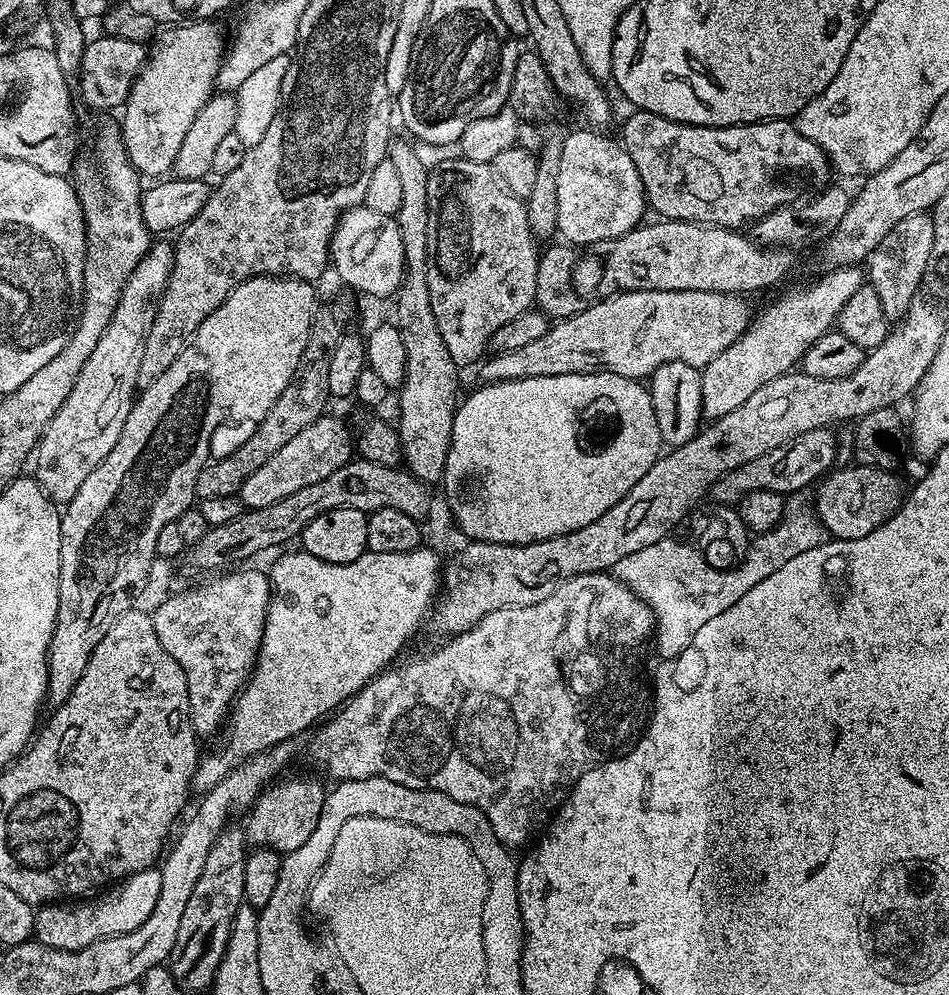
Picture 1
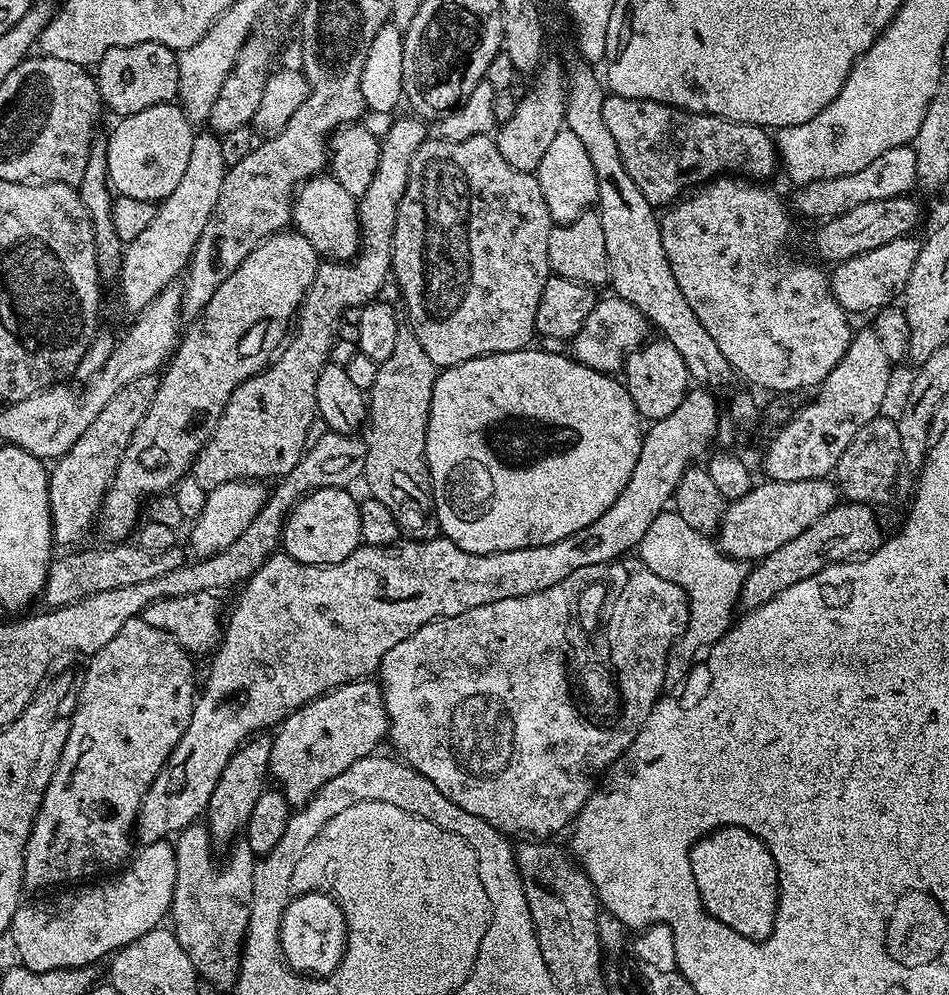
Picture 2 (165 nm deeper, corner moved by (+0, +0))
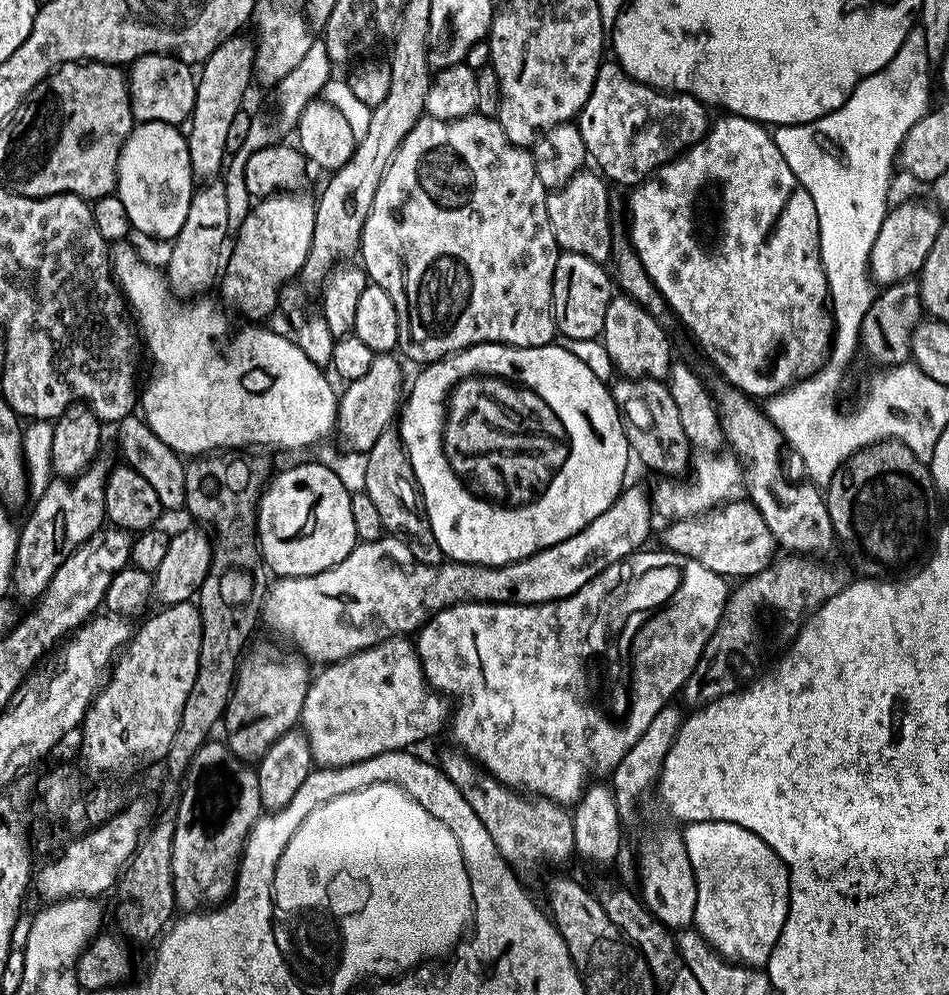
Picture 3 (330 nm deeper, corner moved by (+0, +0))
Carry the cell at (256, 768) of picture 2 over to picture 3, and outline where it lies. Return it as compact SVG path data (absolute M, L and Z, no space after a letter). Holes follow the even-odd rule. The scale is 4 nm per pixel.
M255 644L243 653L240 667L236 669L236 683L222 721L222 728L228 731L228 749L245 762L258 762L282 734L299 725L302 702L306 702L310 683L309 665L299 652L276 644Z

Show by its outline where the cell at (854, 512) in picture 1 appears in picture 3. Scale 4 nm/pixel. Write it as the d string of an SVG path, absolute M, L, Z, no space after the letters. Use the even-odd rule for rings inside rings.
M728 502L699 516L676 518L665 524L668 525L660 540L667 551L694 558L694 562L702 562L706 570L714 570L714 574L725 578L747 578L758 574L773 563L778 552L770 526L766 526L762 514L751 502Z

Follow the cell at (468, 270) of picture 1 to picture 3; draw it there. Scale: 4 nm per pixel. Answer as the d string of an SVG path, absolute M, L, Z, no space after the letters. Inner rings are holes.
M427 114L421 116L386 166L382 182L378 182L374 202L370 205L370 214L366 214L364 219L358 249L359 259L364 271L368 273L369 281L382 286L382 290L390 294L394 310L398 310L398 352L405 361L417 360L417 365L423 366L475 344L509 344L515 348L537 348L551 344L557 339L552 295L554 266L562 249L557 246L554 230L550 226L548 194L549 189L544 188L538 178L538 170L534 170L531 151L527 147L510 142L510 138L506 138L506 130L502 130L496 116L473 114L457 120L439 120Z

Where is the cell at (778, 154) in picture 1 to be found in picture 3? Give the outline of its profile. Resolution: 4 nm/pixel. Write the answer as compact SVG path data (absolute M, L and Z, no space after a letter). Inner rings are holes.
M615 62L601 63L598 74L594 78L594 86L590 90L590 98L586 98L586 106L582 106L578 117L578 127L582 134L582 142L586 146L588 156L596 159L595 167L613 185L628 184L635 186L648 179L656 169L669 164L681 152L703 138L710 127L709 109L701 104L695 96L686 96L683 92L651 88L649 84L639 84L622 70Z

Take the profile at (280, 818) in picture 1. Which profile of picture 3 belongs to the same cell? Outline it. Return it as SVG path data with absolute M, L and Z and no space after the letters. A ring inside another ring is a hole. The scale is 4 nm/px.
M395 636L370 646L358 654L350 654L338 662L321 667L320 673L311 677L306 690L306 702L302 702L299 727L310 742L313 765L321 768L337 768L386 752L402 752L411 749L440 731L445 731L450 720L450 704L436 689L428 685L428 679L420 665L420 656L411 639Z

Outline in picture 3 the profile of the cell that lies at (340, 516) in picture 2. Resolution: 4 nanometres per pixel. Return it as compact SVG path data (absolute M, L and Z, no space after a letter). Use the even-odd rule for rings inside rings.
M296 464L293 468L288 468L285 472L280 472L276 477L271 477L267 488L261 493L260 503L257 505L256 512L256 538L260 541L260 556L264 560L264 567L273 577L282 576L313 576L319 572L330 570L334 566L338 566L338 562L342 562L342 558L346 558L356 549L358 543L356 531L354 530L354 513L350 511L350 502L352 501L352 492L350 488L344 485L344 480L332 468L327 468L324 464Z

